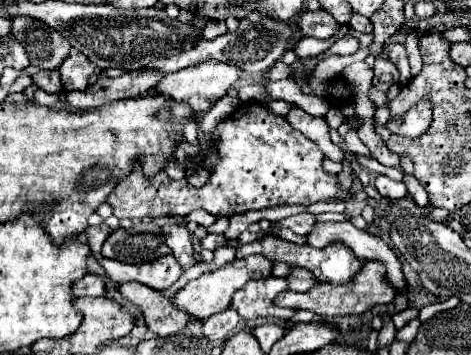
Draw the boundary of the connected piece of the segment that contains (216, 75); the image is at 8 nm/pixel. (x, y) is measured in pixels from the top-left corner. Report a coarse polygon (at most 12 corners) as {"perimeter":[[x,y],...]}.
{"perimeter":[[204,61],[166,75],[156,93],[206,113],[244,77]]}

